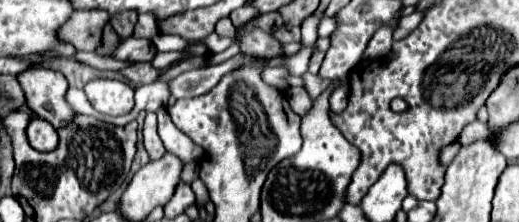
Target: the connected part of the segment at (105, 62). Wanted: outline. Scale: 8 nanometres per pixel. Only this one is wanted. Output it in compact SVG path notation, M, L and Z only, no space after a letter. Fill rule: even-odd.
M76 51L75 60L79 61L80 63L90 65L99 70L119 71L130 64L128 61L120 61L111 57L101 57L95 52L84 51Z

